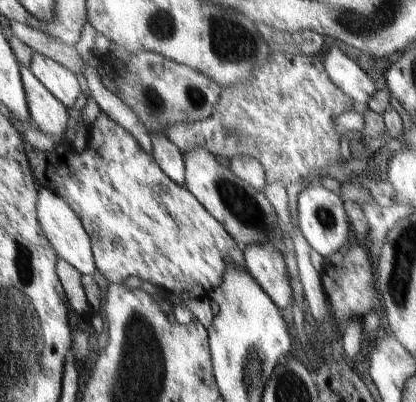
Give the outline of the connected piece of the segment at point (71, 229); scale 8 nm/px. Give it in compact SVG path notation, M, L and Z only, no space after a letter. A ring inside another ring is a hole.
M38 183L36 188L38 193L36 204L38 221L45 237L51 243L53 249L55 249L56 256L58 258L61 257L61 259L76 267L81 275L93 275L97 271L97 267L92 254L92 245L80 218L77 217L66 201L56 193L53 193L51 189L47 189Z

